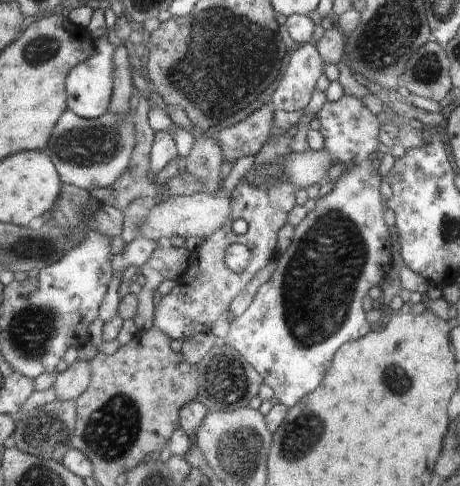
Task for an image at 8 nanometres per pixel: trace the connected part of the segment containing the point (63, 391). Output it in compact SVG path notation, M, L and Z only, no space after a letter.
M76 360L70 367L63 367L51 386L57 399L75 401L90 387L92 365L90 360Z

